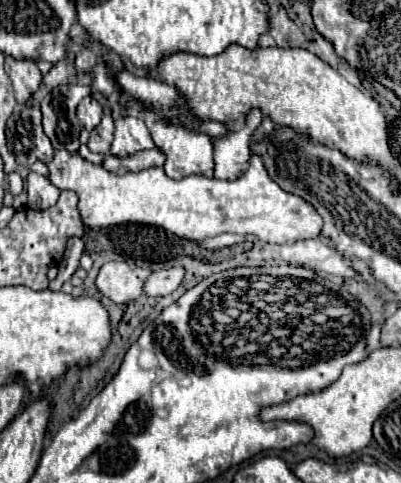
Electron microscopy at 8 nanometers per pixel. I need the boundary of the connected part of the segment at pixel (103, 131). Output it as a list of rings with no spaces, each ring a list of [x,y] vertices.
[[[104,115],[100,125],[90,131],[90,141],[88,141],[90,151],[108,155],[110,145],[112,145],[112,135],[114,135],[114,121],[110,115]]]

